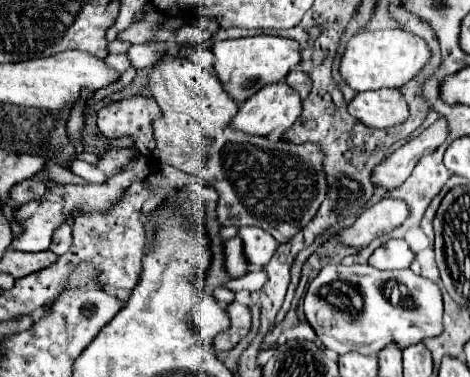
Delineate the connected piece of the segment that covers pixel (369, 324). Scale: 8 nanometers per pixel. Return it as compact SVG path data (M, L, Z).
M369 264L353 266L325 266L319 276L309 284L303 298L303 312L319 340L327 350L341 354L359 352L365 356L379 354L389 344L399 344L403 350L407 346L419 344L425 338L435 338L443 332L443 300L441 290L431 280L417 276L413 270L393 270L383 272Z

